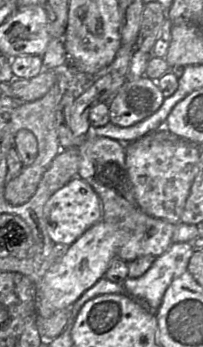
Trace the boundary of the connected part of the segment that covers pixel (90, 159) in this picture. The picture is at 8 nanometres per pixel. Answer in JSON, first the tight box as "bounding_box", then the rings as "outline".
{"bounding_box":[56,93,175,263],"outline":[[[64,93],[56,108],[56,131],[60,150],[77,148],[80,155],[80,164],[77,177],[86,181],[96,192],[101,200],[102,220],[111,224],[116,230],[117,254],[116,256],[129,263],[141,256],[152,255],[158,257],[166,252],[173,244],[175,225],[163,219],[157,219],[144,213],[137,203],[133,184],[130,180],[126,166],[126,147],[117,140],[108,137],[79,136],[76,137],[71,130],[71,112],[75,97],[71,93]]]}

